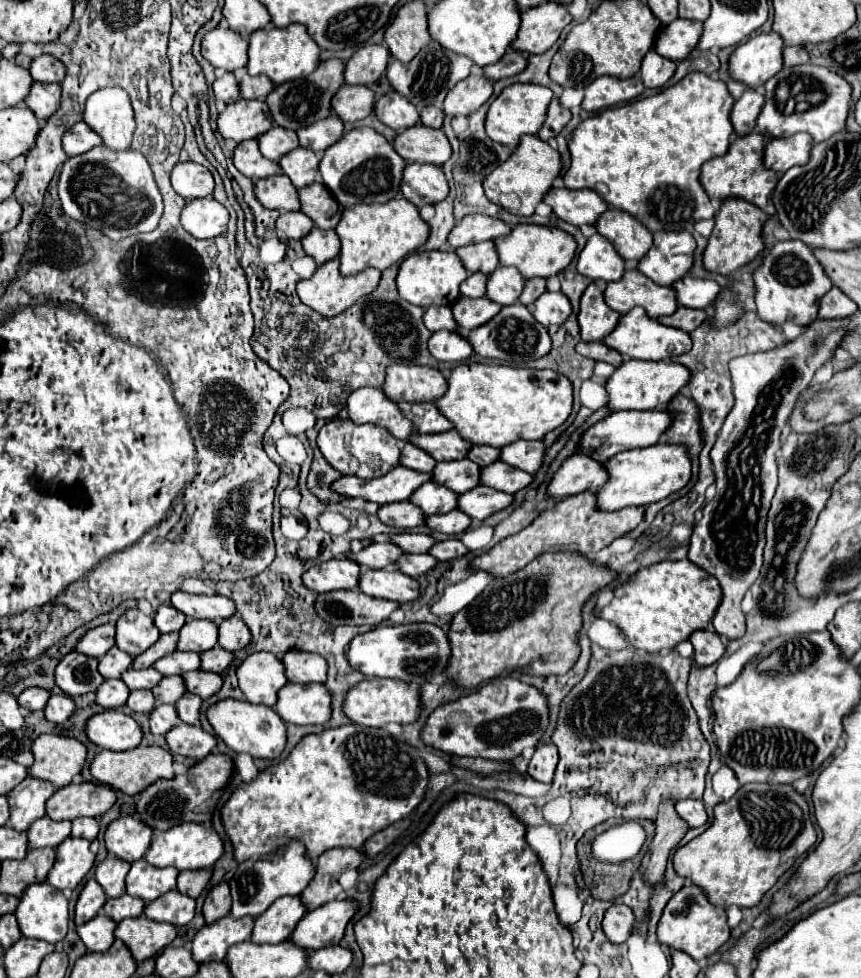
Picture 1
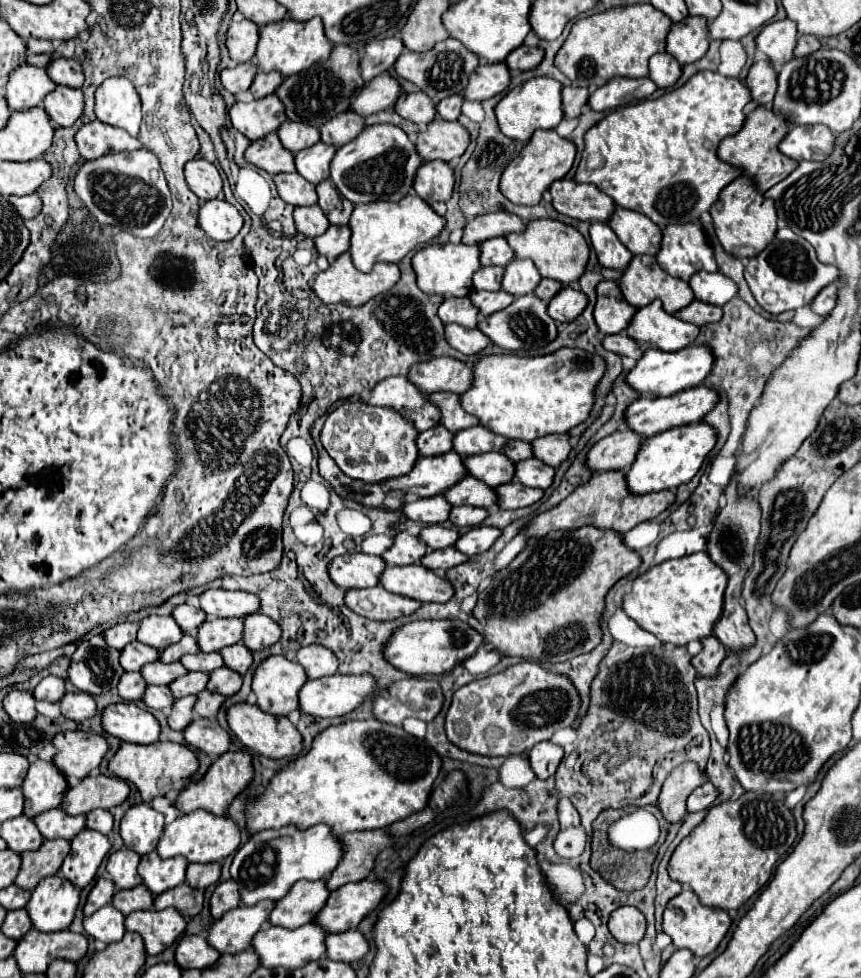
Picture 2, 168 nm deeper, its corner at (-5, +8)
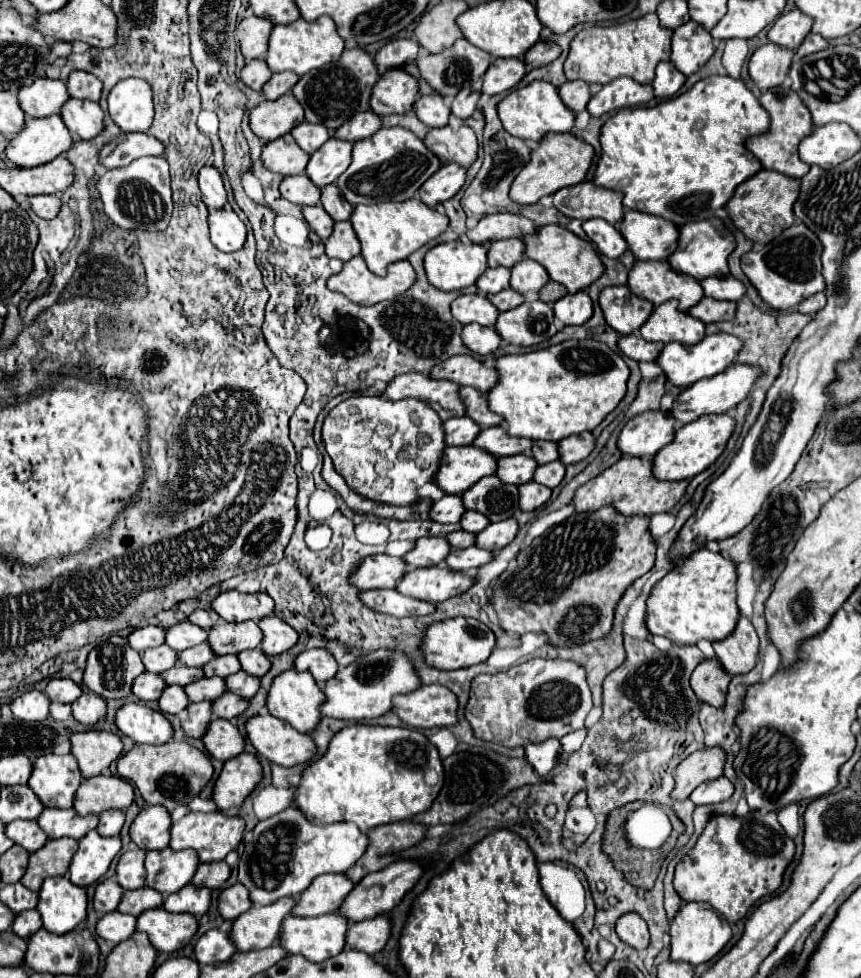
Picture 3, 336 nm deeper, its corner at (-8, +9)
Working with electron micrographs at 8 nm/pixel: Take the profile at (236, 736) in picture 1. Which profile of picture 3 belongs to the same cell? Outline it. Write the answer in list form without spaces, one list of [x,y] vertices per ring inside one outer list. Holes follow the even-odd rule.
[[[272,715],[252,717],[246,731],[258,755],[280,767],[306,765],[316,755],[316,743],[310,735],[298,733],[290,723]]]

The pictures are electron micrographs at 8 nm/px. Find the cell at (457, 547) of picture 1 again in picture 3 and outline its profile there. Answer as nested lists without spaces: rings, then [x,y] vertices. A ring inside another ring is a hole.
[[[514,517],[506,519],[506,521],[498,521],[498,523],[490,523],[484,531],[480,531],[476,537],[476,545],[482,549],[490,549],[490,551],[500,551],[502,547],[506,547],[508,543],[514,541],[514,537],[518,535],[518,521]]]

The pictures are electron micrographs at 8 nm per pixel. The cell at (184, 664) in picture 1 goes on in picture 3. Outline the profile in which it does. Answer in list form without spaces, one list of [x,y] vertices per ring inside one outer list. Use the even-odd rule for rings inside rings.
[[[222,655],[222,657],[216,657],[214,661],[210,661],[210,663],[204,665],[206,677],[214,677],[214,675],[228,677],[228,675],[238,673],[240,669],[242,669],[242,665],[240,665],[240,661],[238,661],[236,655]]]

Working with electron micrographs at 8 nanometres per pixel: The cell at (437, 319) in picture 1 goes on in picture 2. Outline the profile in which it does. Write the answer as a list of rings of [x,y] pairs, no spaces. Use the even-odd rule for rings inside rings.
[[[445,298],[443,304],[439,306],[439,318],[443,324],[459,324],[465,328],[475,328],[477,326],[477,314],[479,310],[471,304],[471,300],[465,298]]]

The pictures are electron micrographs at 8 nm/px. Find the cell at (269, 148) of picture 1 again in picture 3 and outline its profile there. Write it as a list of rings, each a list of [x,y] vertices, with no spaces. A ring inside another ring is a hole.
[[[300,123],[296,125],[296,129],[292,131],[292,137],[296,139],[296,143],[306,151],[306,153],[314,153],[318,151],[328,139],[328,131],[324,125],[314,125],[314,123]]]

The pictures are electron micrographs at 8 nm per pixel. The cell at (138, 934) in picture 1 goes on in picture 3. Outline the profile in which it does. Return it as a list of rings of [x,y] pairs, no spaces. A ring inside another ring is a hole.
[[[162,907],[148,909],[138,917],[138,931],[148,933],[158,951],[174,953],[186,947],[198,931],[198,921],[190,913],[170,913]]]

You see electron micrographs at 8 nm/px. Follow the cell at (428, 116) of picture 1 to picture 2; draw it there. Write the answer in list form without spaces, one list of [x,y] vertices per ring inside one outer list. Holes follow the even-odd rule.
[[[463,96],[443,98],[443,102],[437,104],[437,114],[443,120],[457,120],[457,116],[461,114],[461,104],[463,104]]]

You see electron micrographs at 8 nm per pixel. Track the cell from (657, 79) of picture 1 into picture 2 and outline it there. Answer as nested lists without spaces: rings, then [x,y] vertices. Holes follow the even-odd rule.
[[[659,52],[659,54],[651,56],[651,60],[649,60],[649,78],[659,88],[673,86],[679,76],[681,76],[681,64],[671,54]]]

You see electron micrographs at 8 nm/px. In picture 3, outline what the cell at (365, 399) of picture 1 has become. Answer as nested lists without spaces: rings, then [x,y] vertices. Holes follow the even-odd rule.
[[[406,373],[390,381],[384,393],[392,401],[406,399],[406,397],[428,399],[430,405],[440,415],[440,419],[448,421],[450,417],[466,415],[466,407],[462,405],[462,399],[458,397],[458,387],[460,385],[454,385],[452,381],[430,379],[424,373]]]

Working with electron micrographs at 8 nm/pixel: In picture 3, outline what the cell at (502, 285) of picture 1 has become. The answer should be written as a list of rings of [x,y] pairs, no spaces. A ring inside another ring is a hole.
[[[524,259],[522,263],[512,267],[510,287],[516,289],[522,295],[528,293],[528,291],[538,293],[548,281],[550,281],[550,277],[548,277],[546,269],[540,263],[532,261],[532,259]]]

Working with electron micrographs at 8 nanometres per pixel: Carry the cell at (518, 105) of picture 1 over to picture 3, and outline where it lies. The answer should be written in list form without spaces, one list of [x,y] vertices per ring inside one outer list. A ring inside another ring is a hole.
[[[532,81],[522,89],[514,89],[500,101],[498,115],[510,135],[530,141],[540,141],[548,133],[568,133],[574,125],[574,111],[562,103],[558,89],[548,81]]]

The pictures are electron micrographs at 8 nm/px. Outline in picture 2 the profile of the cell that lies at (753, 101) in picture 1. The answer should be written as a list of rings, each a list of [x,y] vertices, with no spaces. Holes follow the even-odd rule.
[[[759,60],[751,66],[747,74],[747,88],[751,90],[751,100],[757,106],[771,106],[775,96],[775,78],[777,72],[769,64],[769,60]]]

